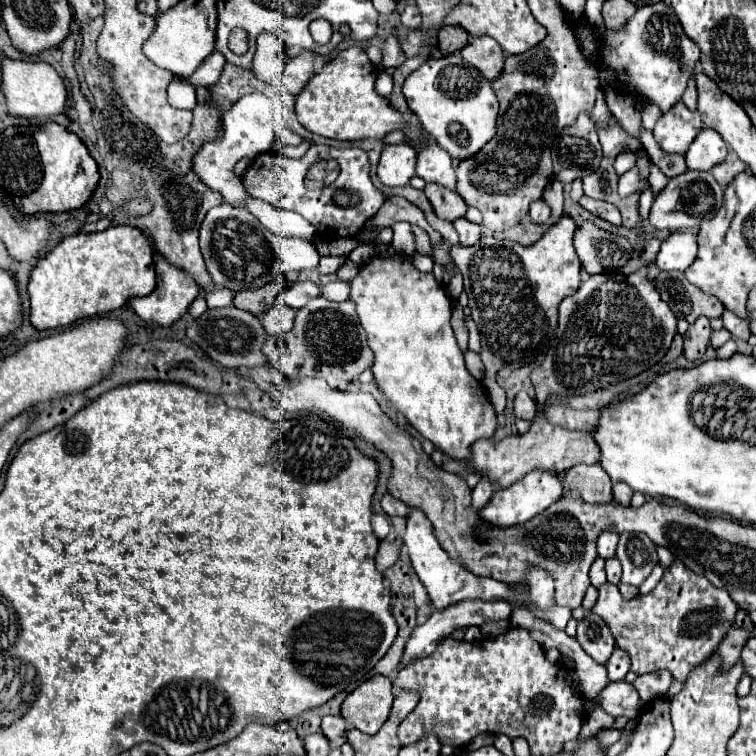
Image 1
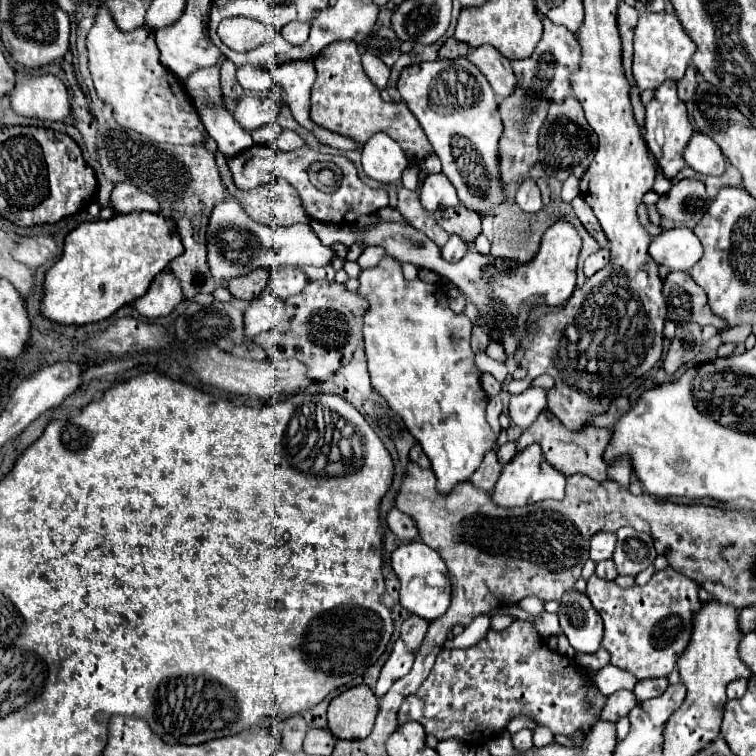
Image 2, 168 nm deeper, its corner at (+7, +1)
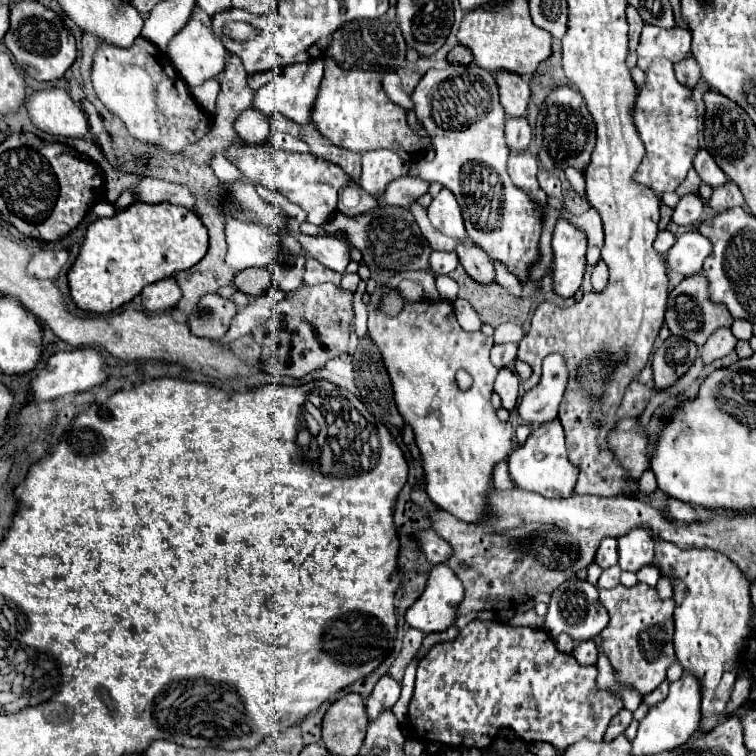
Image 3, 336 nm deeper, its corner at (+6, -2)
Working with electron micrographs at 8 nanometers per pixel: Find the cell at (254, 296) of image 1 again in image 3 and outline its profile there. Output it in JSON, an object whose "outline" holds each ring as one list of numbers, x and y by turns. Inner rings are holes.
{"outline":[[246,268,234,276,234,286,248,296,262,296,272,286,268,268]]}

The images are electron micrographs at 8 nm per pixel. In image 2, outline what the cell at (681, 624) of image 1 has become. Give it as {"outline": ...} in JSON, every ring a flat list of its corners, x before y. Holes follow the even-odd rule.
{"outline":[[673,569,657,571,647,585,629,589,593,575,587,581,587,595,605,621,601,647,609,651,611,665,633,673,637,679,667,677,673,671,679,653,689,643,691,613,701,607,697,583,681,577]]}

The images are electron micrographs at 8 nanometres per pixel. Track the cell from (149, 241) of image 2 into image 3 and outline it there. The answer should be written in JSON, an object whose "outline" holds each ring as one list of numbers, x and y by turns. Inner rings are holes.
{"outline":[[134,202,128,208,116,212,110,218,98,218,88,226,88,232,84,236,84,242,80,246,78,258,68,270,68,286,70,286,70,298,72,302,92,314,106,314,122,304,130,302,134,296,142,292,144,286,150,286,158,280,170,278,180,270,192,268,196,262,202,260,208,248,208,234,200,218,182,206,172,204,144,204]]}

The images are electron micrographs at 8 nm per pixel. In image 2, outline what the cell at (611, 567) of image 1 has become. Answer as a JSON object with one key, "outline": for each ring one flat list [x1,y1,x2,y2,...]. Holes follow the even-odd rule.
{"outline":[[611,559,607,561,599,561,597,563,597,569,595,569,595,575,601,577,601,579,607,579,607,581,613,581,617,577,617,569,615,569,615,563]]}

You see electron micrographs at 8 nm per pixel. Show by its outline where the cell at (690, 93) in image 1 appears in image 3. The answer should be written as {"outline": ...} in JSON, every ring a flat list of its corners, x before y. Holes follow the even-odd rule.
{"outline":[[690,56,690,58,674,64,674,70,676,70,678,82,682,82,686,88,694,90,694,86,696,86,698,80,700,80,700,68,698,68,696,60]]}

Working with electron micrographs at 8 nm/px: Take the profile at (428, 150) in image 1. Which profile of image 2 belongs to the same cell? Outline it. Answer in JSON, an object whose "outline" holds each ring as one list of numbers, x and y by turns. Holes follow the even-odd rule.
{"outline":[[443,173,427,175,421,185,421,205,425,211,435,213,445,207,455,207,457,203,457,193,453,191,453,185,449,183,449,179,445,179]]}

